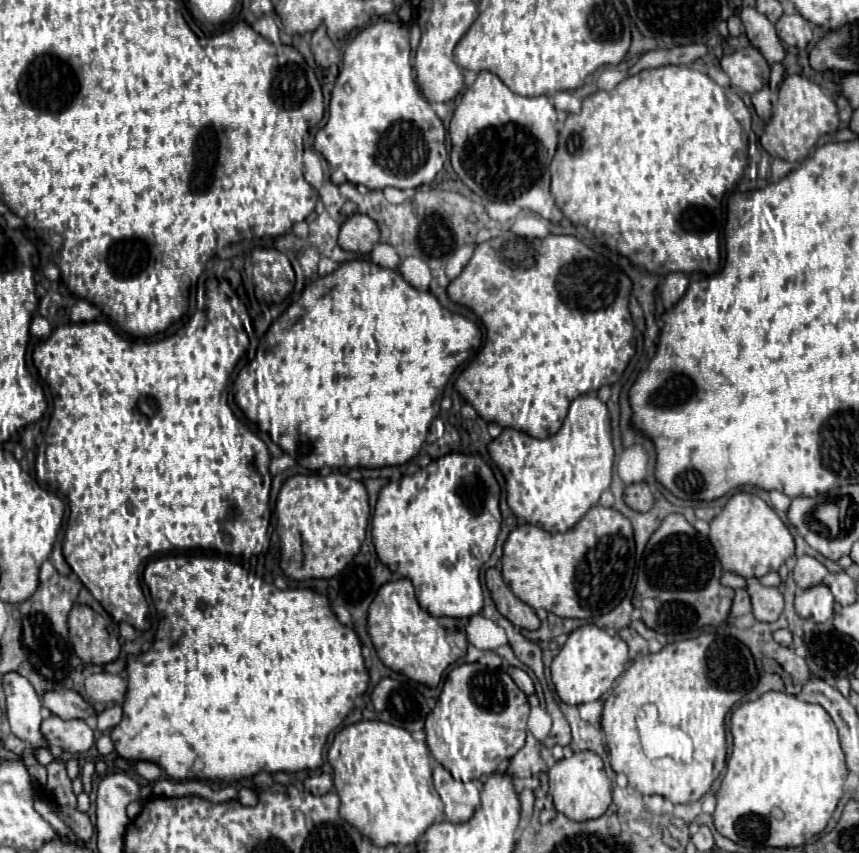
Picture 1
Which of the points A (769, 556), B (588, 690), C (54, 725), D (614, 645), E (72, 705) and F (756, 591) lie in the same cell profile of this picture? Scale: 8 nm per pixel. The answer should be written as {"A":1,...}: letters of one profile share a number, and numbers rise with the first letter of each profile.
{"A":1,"B":2,"C":3,"D":2,"E":4,"F":5}

